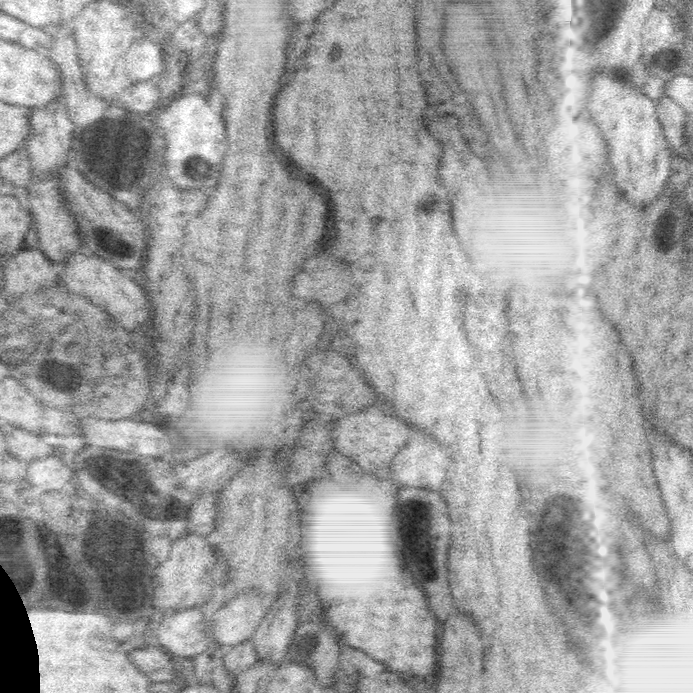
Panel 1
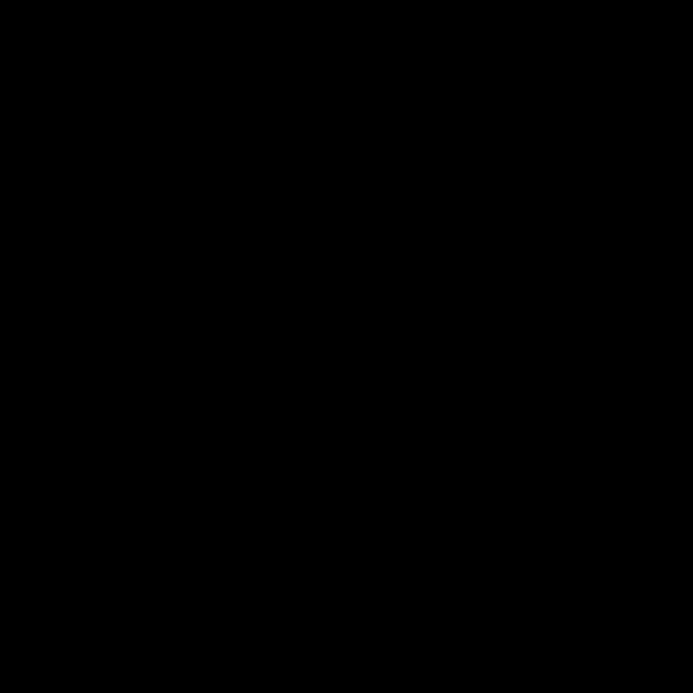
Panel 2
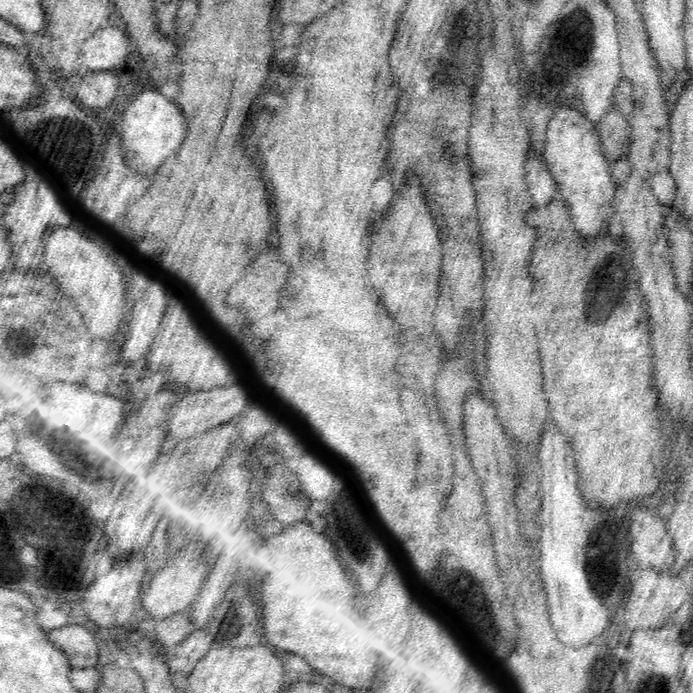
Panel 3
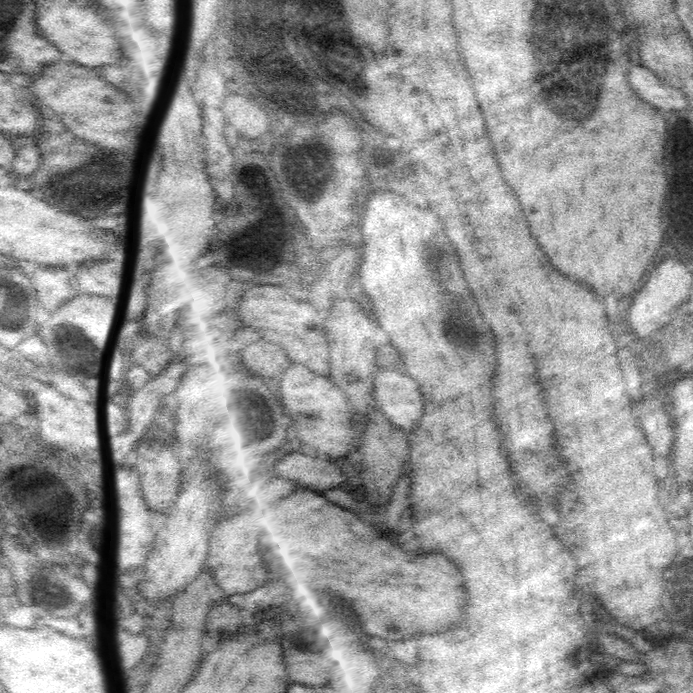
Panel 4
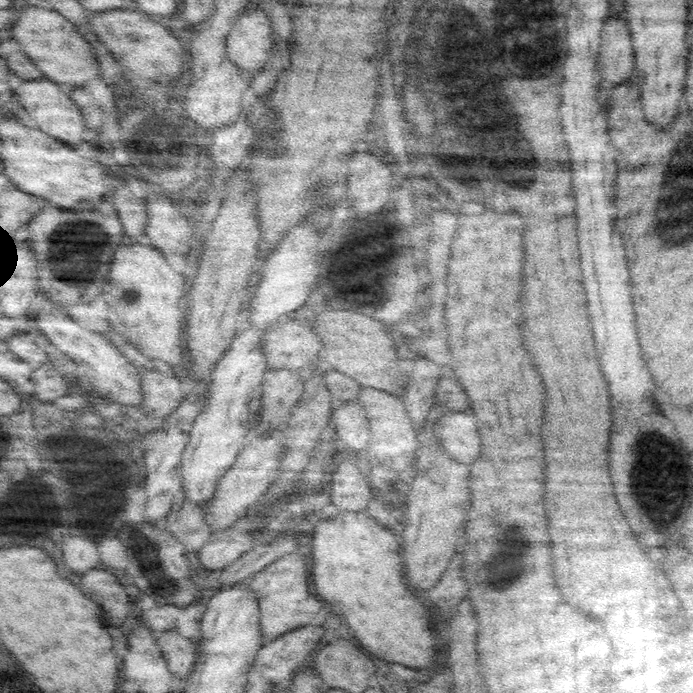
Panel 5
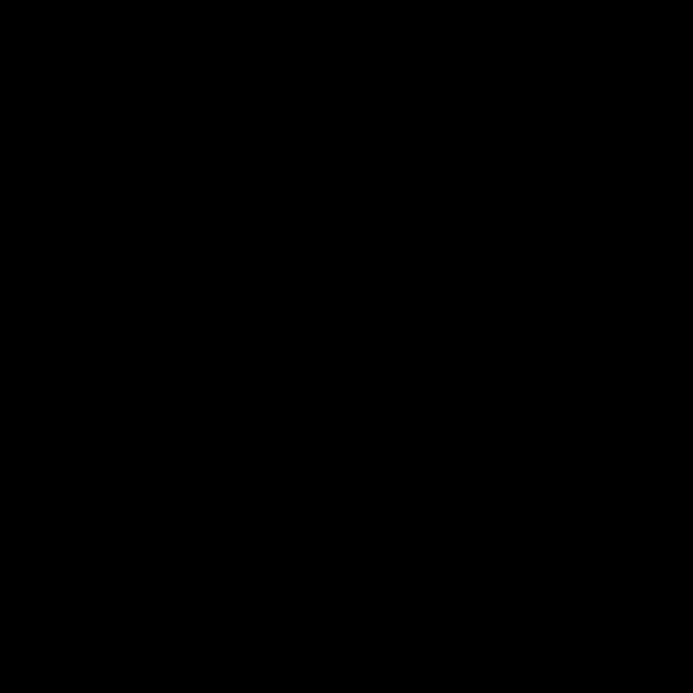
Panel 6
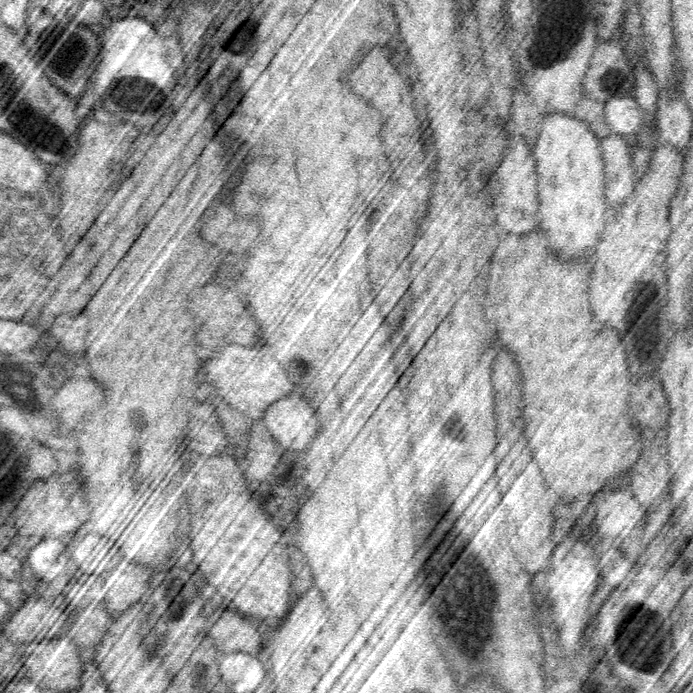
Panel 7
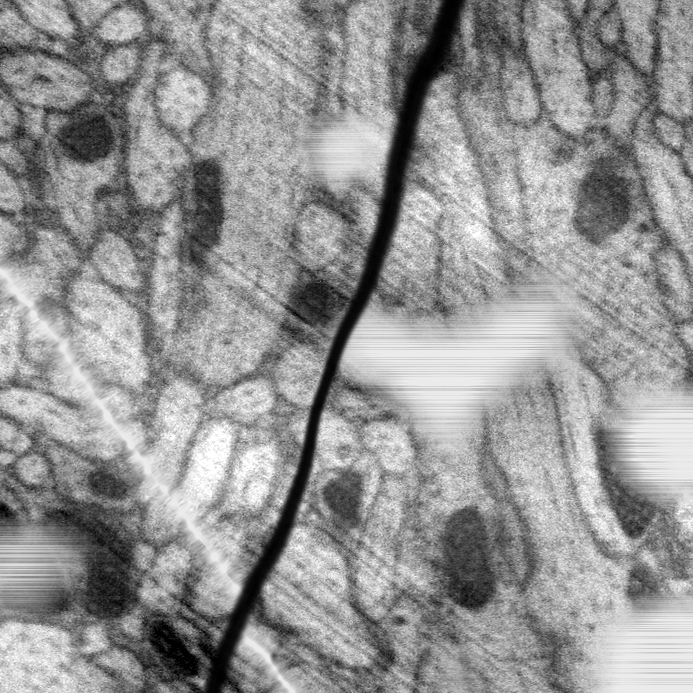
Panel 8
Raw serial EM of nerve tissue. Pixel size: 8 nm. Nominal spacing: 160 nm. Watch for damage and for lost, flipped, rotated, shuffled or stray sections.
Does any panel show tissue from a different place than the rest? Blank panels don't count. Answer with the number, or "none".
none

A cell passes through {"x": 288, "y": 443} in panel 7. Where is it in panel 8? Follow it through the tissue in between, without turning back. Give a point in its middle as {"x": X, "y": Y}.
{"x": 391, "y": 439}

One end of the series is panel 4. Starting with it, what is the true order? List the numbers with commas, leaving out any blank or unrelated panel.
4, 5, 8, 3, 1, 7

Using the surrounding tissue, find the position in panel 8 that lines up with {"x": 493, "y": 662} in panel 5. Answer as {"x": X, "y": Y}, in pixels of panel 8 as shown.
{"x": 468, "y": 662}

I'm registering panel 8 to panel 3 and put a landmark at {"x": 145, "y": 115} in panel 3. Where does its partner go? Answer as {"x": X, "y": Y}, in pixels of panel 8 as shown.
{"x": 167, "y": 95}

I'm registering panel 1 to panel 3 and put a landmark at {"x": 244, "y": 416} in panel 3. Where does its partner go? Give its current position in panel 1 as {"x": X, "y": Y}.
{"x": 294, "y": 443}

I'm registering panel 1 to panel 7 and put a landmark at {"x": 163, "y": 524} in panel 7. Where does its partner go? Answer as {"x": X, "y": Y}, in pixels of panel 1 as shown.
{"x": 291, "y": 597}

